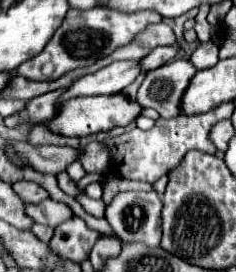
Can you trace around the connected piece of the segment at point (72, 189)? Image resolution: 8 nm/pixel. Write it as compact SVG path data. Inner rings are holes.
M60 171L60 173L56 175L56 179L58 179L58 187L60 187L66 195L76 197L76 195L80 195L80 193L82 193L82 191L76 187L76 183L68 177L68 173L66 173L66 171Z

